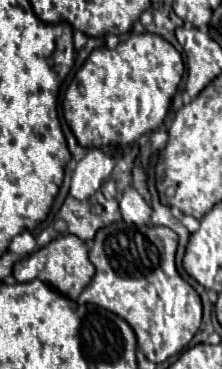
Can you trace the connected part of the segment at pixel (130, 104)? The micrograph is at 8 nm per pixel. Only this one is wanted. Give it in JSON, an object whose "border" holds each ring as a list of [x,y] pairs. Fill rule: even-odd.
{"border":[[[130,33],[130,37],[120,41],[114,49],[108,47],[94,49],[86,59],[86,63],[76,71],[62,101],[64,119],[70,125],[72,133],[76,135],[78,143],[84,147],[132,145],[142,133],[154,131],[164,123],[164,117],[178,89],[182,73],[184,73],[182,55],[164,37],[152,33]]]}

